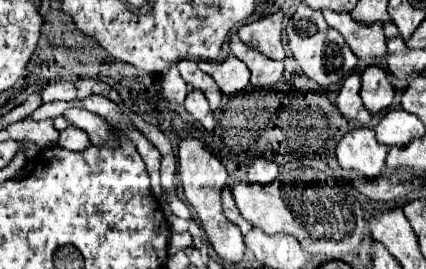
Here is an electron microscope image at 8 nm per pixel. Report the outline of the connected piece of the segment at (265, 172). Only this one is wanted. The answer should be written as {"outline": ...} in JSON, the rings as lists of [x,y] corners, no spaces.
{"outline":[[[254,158],[250,170],[248,170],[248,182],[252,184],[268,184],[276,180],[278,166],[266,158]]]}

